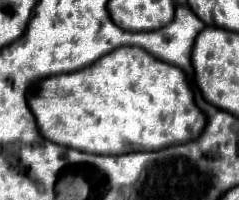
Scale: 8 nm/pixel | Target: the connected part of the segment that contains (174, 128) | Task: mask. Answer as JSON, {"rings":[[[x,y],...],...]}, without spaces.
{"rings":[[[119,47],[103,55],[97,63],[73,73],[51,75],[37,81],[27,91],[27,105],[35,115],[39,133],[71,149],[101,155],[121,155],[131,151],[159,151],[173,143],[185,143],[201,135],[205,127],[205,115],[193,101],[191,85],[179,67],[171,67],[139,47]]]}

